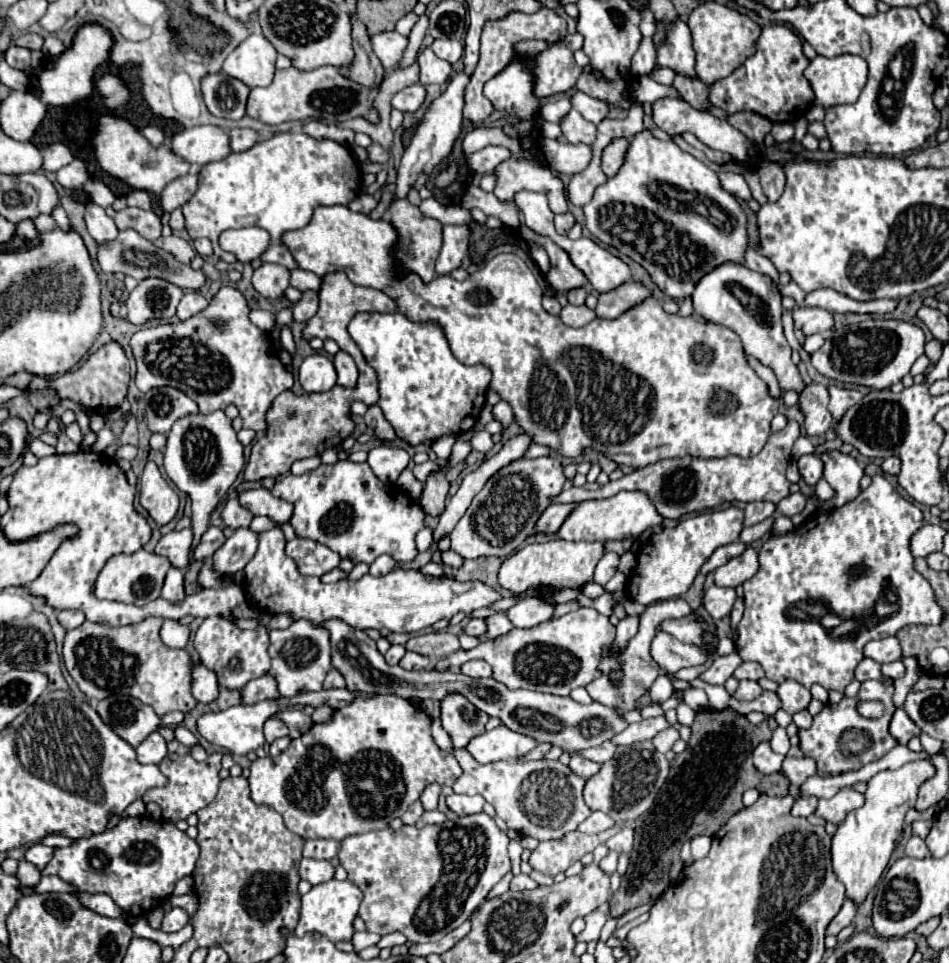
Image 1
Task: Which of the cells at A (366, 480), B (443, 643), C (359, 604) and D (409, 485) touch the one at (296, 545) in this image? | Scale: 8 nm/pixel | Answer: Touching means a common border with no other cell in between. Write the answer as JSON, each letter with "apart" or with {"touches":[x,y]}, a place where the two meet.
{"A":{"touches":[322,544]},"B":"apart","C":{"touches":[295,563]},"D":"apart"}

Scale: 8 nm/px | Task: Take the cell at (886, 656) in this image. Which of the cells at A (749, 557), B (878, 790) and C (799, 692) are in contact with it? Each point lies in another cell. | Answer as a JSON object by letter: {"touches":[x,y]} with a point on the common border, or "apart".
{"A":"apart","B":"apart","C":"apart"}

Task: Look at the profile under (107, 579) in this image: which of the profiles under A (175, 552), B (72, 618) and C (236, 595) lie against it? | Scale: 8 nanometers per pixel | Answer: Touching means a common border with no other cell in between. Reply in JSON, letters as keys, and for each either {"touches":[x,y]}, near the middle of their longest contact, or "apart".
{"A":{"touches":[163,556]},"B":"apart","C":{"touches":[102,569]}}

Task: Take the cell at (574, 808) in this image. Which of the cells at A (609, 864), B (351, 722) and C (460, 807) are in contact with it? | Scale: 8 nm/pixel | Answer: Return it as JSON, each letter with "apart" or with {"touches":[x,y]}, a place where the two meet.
{"A":"apart","B":{"touches":[460,768]},"C":{"touches":[472,794]}}

